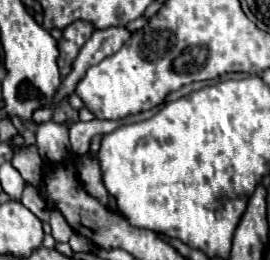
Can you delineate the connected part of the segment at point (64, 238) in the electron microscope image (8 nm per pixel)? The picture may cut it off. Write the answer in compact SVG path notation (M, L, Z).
M51 210L50 216L49 223L52 229L52 236L58 242L67 243L74 233L73 229L67 225L67 221L62 217L63 215L58 210Z

